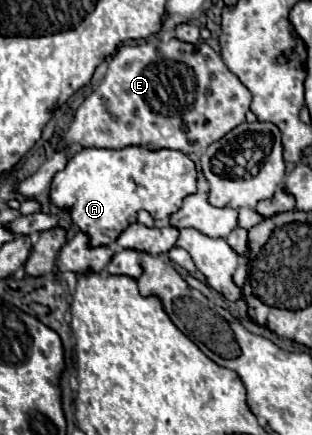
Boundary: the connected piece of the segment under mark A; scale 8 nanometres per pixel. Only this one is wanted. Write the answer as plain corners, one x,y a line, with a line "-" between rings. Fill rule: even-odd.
125,147
119,151
75,151
65,169
55,173
49,199
55,207
69,211
73,225
77,225
89,237
91,247
99,247
115,243
121,229
137,223
137,213
141,209
151,213
153,219
165,219
173,215
191,193
197,193
197,171
195,163
187,155
171,149
153,153
141,147

